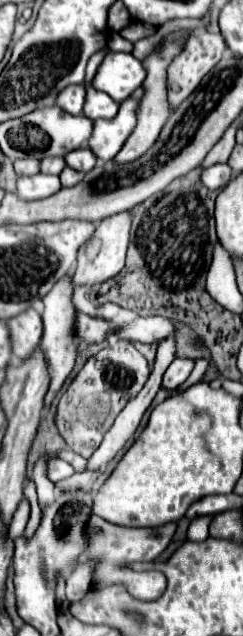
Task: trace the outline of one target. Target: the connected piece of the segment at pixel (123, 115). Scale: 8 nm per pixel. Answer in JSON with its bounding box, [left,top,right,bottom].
[88,98,138,160]

